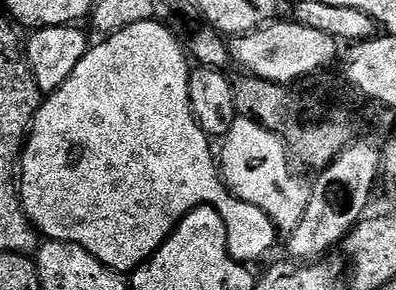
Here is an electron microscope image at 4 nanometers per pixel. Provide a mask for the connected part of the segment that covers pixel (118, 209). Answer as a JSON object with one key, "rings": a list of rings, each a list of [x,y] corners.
{"rings":[[[156,19],[135,22],[123,30],[106,35],[102,44],[94,43],[89,53],[75,66],[71,78],[59,86],[57,92],[52,93],[37,109],[37,117],[33,119],[33,126],[25,142],[19,161],[19,195],[21,204],[29,216],[29,221],[46,241],[62,240],[68,244],[78,244],[87,250],[101,264],[106,264],[114,272],[129,274],[137,269],[145,260],[150,260],[164,241],[177,228],[180,221],[189,211],[197,207],[212,205],[221,212],[223,222],[227,228],[227,246],[231,258],[238,263],[248,266],[255,265],[256,260],[261,260],[277,244],[279,233],[277,227],[259,206],[251,202],[243,202],[233,195],[221,179],[221,169],[215,159],[215,148],[212,148],[211,137],[197,124],[195,114],[191,110],[189,97],[189,73],[191,60],[182,43],[177,39],[172,28],[166,28]]]}

